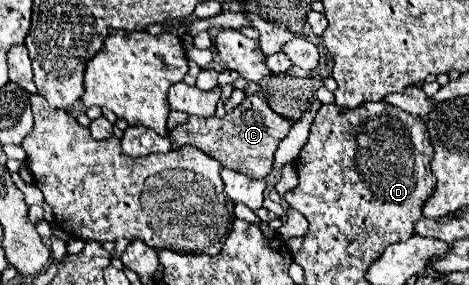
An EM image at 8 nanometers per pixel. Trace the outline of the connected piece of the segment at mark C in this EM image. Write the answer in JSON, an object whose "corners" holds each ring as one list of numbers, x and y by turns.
{"corners":[[253,94,247,96,233,112,227,112,223,118,189,116,185,124,179,124,169,132,169,140,175,150,185,144,191,144,203,150,207,156,219,160,225,168,237,170,249,178,265,178,271,172,273,154,279,142,287,136,289,126,293,126,289,118,283,118,277,112,273,112,269,104,265,104,259,96]]}

